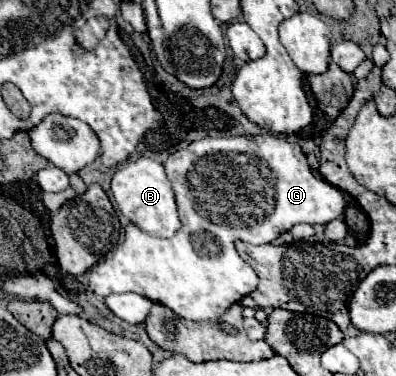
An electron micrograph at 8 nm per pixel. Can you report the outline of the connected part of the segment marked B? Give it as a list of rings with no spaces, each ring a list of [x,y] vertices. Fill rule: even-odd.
[[[139,157],[137,161],[125,163],[111,177],[111,191],[113,191],[115,203],[121,209],[121,213],[131,223],[135,223],[139,229],[147,231],[149,235],[171,237],[181,227],[179,217],[177,217],[177,205],[175,205],[173,189],[171,189],[171,183],[169,183],[161,163],[157,163],[149,157]]]

